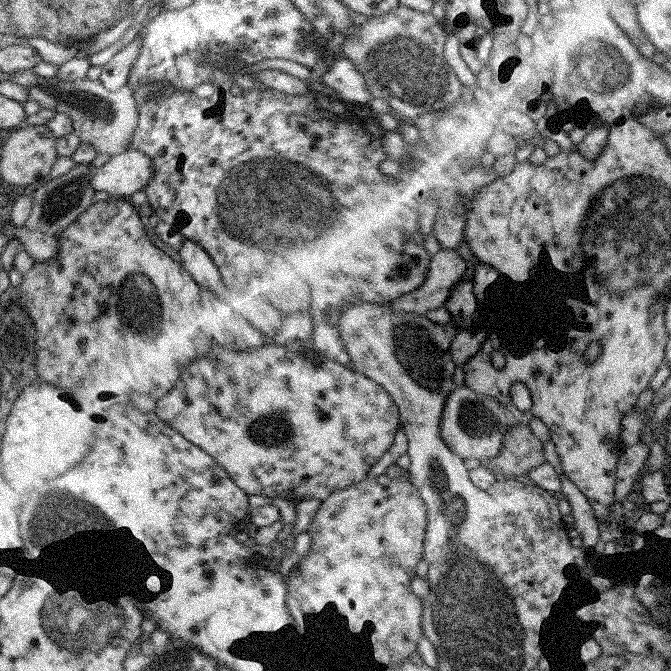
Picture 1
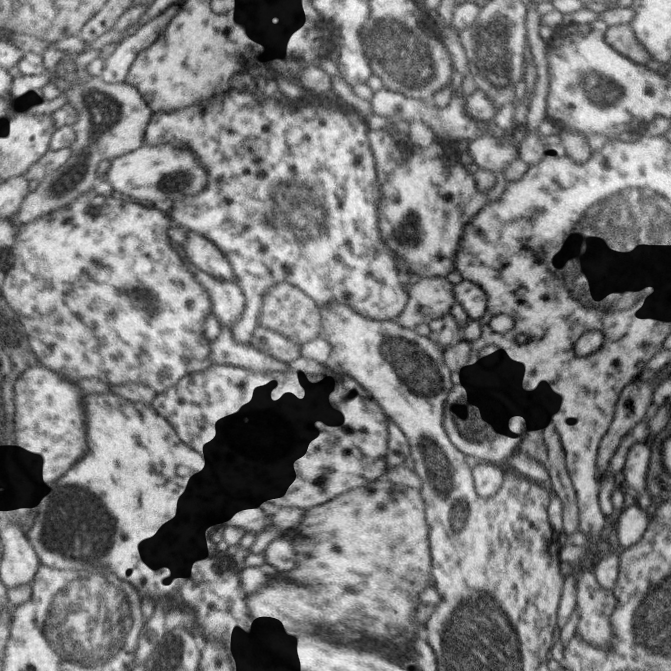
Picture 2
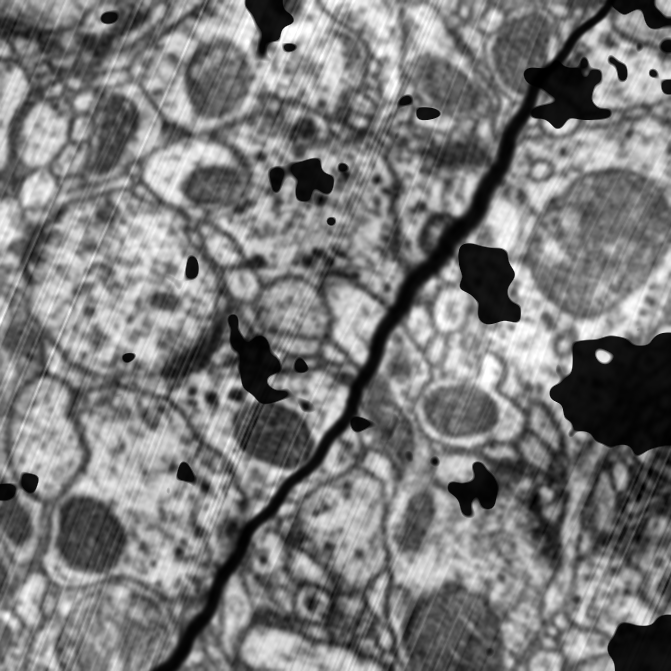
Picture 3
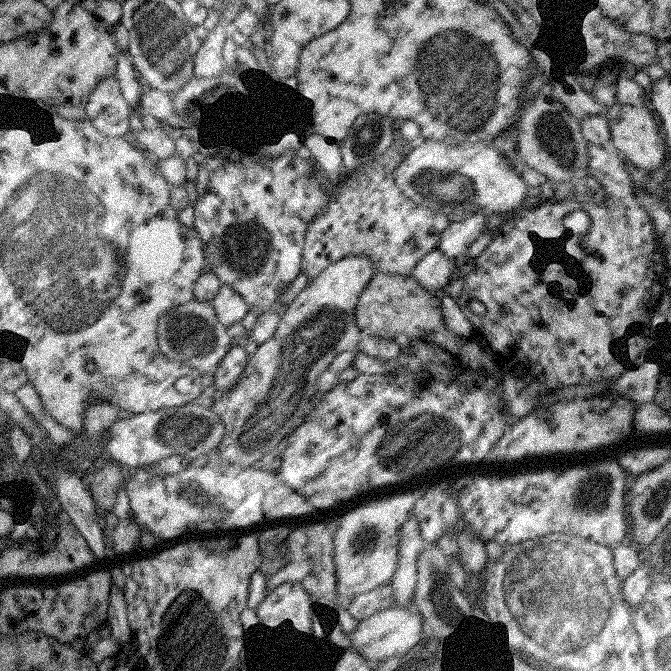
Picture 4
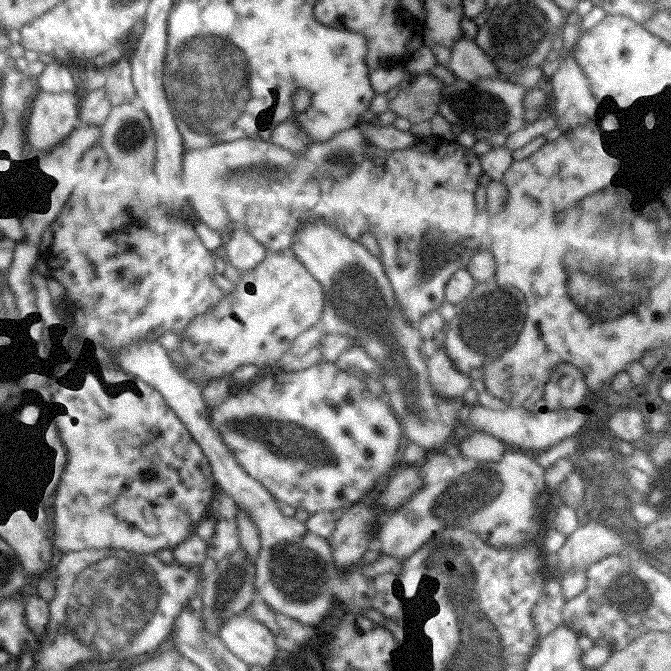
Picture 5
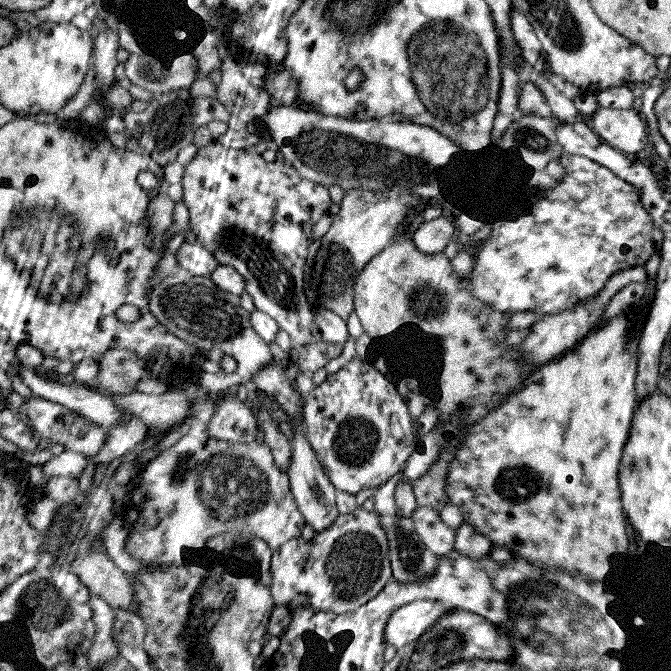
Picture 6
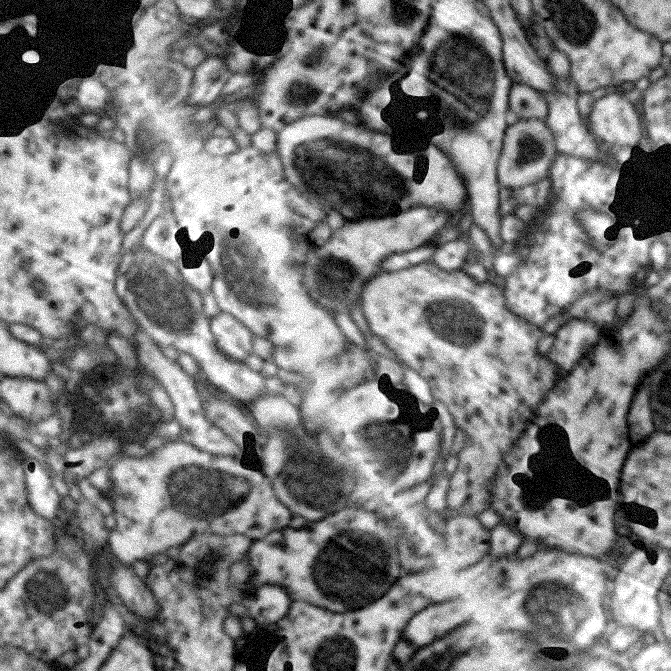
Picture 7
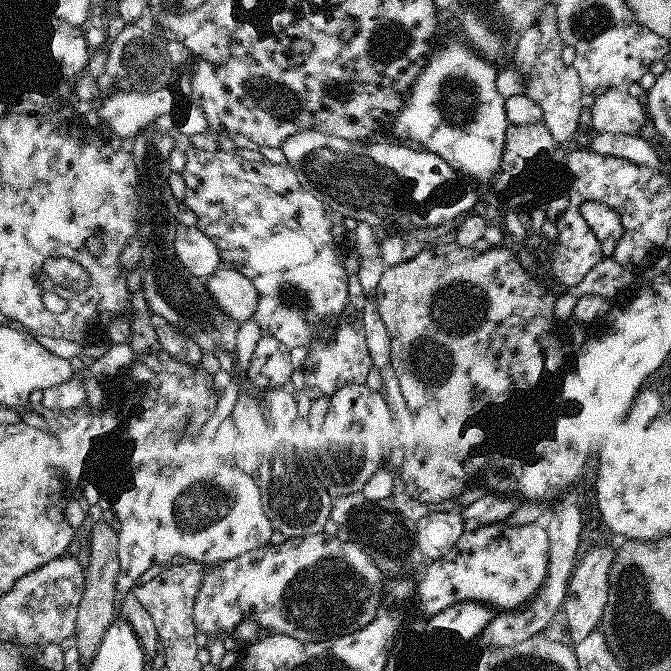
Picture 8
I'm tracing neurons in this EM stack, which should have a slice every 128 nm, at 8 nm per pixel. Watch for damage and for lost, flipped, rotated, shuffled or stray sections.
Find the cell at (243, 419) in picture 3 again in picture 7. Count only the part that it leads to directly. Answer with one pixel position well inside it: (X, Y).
(384, 439)

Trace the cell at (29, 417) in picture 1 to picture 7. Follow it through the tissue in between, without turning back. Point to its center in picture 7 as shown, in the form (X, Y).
(668, 496)

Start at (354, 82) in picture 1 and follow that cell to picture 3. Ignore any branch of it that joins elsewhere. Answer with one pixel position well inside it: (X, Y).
(357, 2)

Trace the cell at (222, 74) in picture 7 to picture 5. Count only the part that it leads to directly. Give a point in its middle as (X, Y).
(443, 0)

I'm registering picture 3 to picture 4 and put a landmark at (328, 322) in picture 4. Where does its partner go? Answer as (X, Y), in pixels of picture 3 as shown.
(361, 322)

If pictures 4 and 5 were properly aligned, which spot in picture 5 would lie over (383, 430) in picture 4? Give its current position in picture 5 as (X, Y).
(300, 421)

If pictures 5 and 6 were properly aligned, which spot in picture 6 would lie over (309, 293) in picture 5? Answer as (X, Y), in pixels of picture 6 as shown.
(368, 291)

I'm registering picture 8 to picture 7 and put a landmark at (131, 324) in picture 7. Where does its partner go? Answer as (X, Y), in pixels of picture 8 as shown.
(170, 337)

